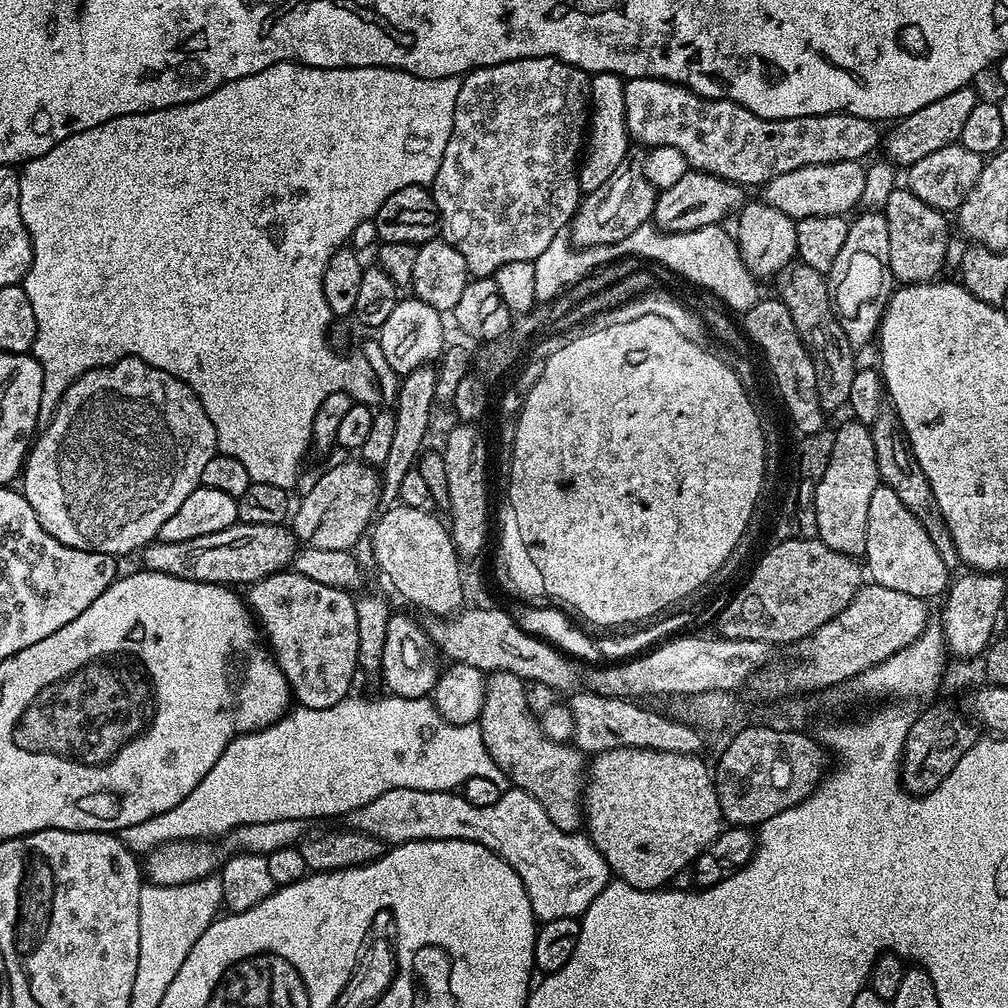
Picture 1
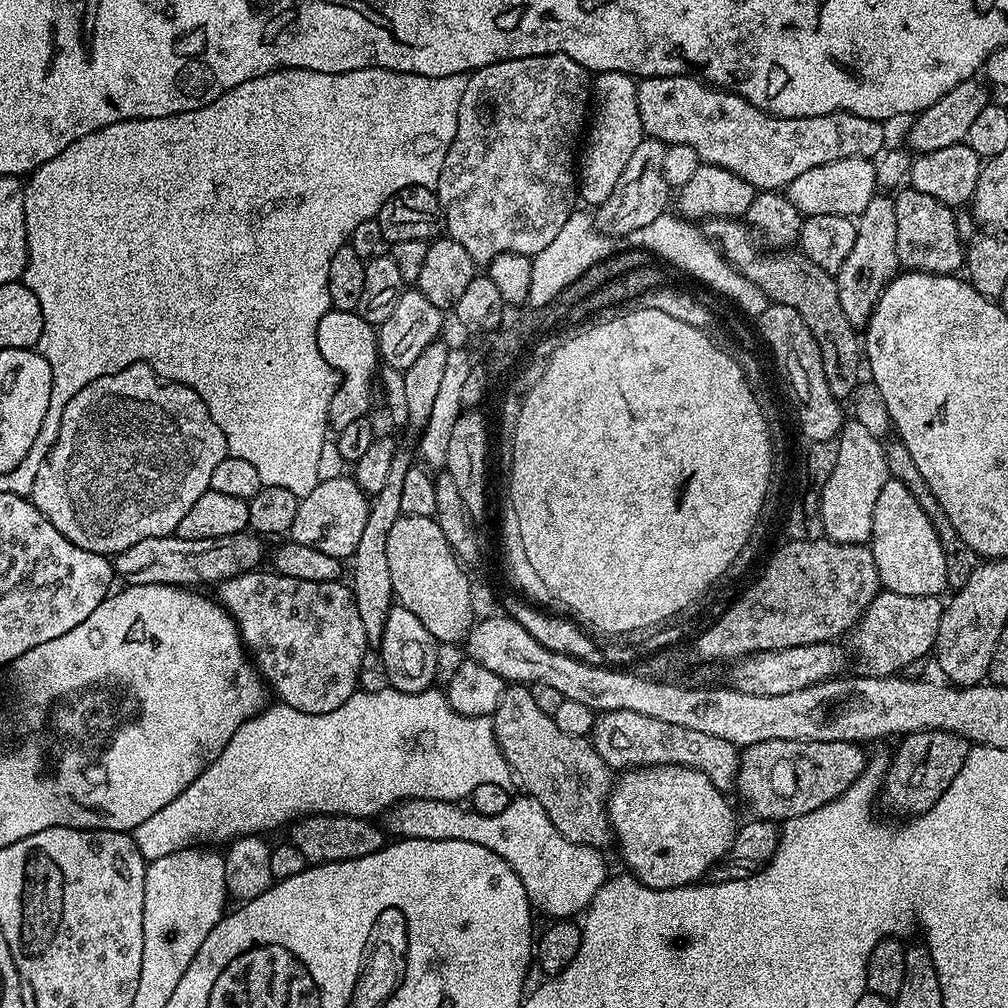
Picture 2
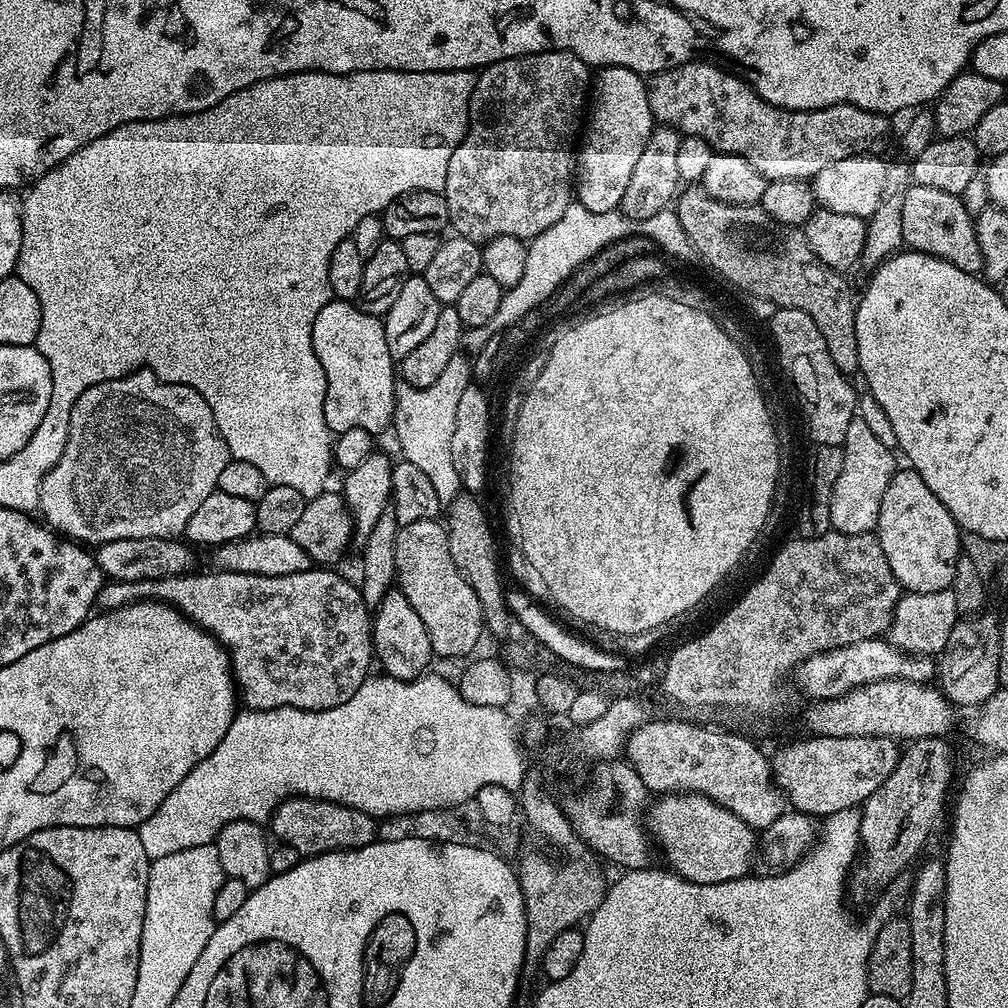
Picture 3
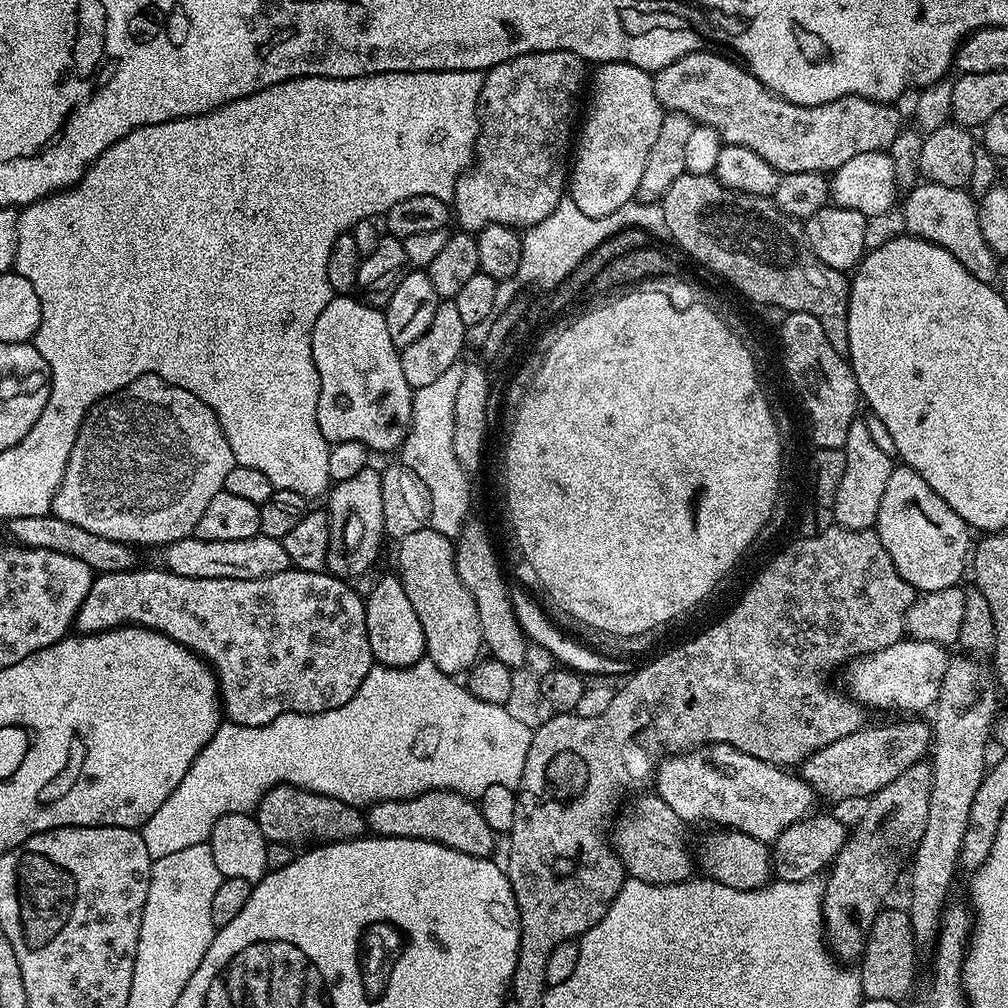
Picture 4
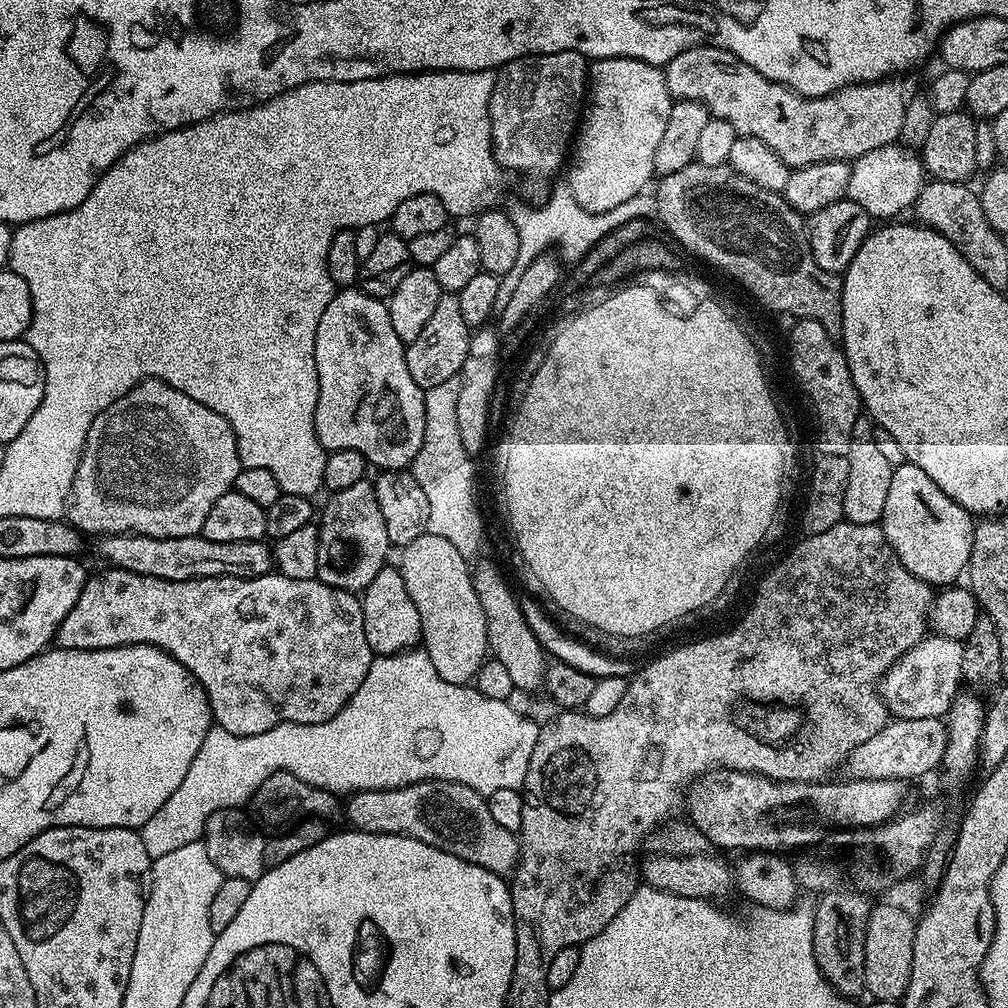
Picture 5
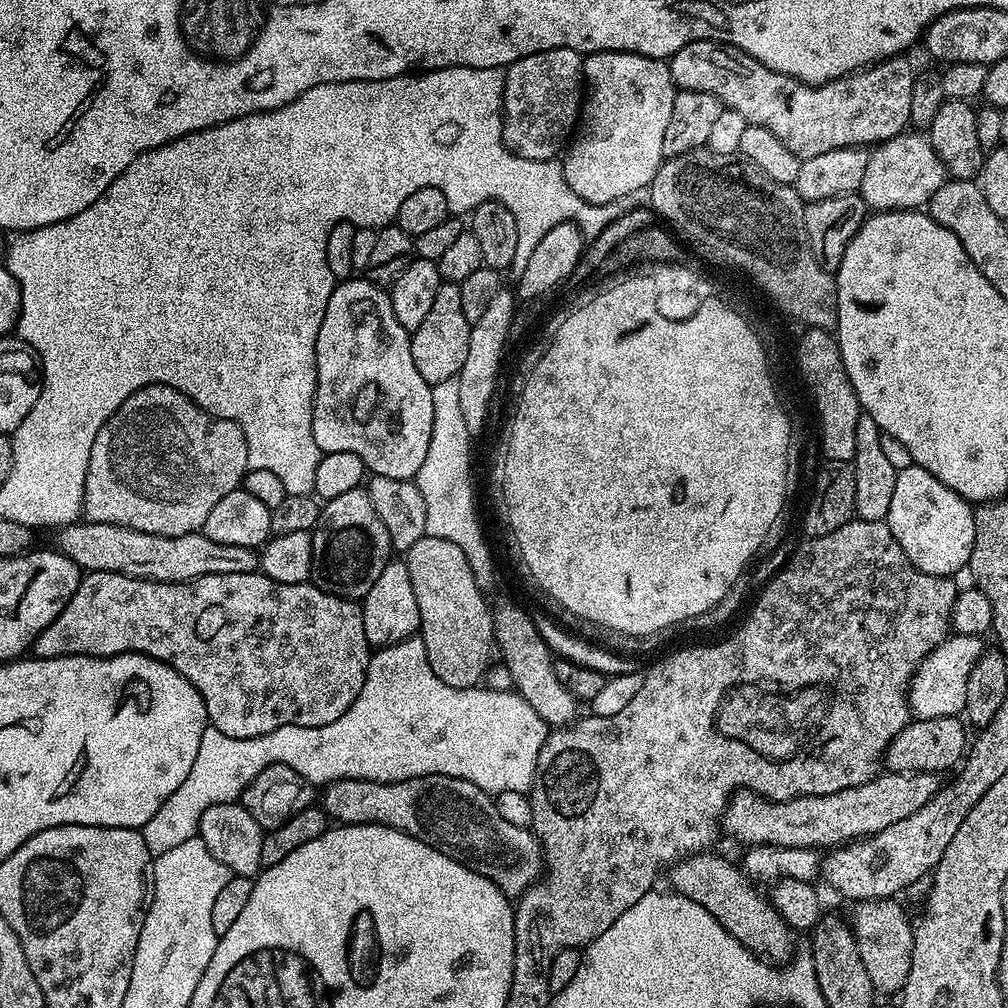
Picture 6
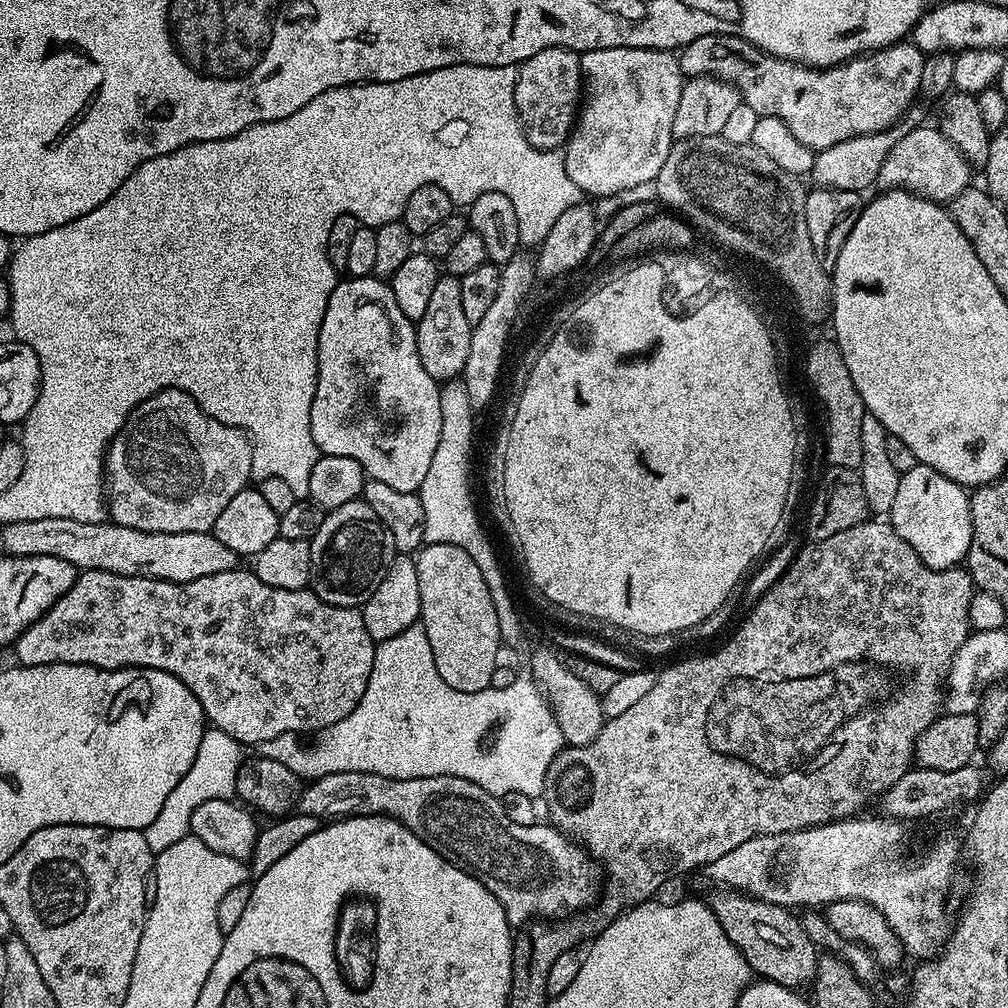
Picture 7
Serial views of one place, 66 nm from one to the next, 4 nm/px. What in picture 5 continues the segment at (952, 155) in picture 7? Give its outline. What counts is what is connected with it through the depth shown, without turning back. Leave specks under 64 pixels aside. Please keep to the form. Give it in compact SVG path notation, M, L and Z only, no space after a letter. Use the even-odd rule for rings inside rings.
M899 143L878 146L878 150L870 150L870 154L862 154L851 161L851 166L850 182L846 189L847 199L858 202L862 210L866 210L869 216L880 222L899 217L896 215L907 208L909 211L926 183L923 159L915 151Z

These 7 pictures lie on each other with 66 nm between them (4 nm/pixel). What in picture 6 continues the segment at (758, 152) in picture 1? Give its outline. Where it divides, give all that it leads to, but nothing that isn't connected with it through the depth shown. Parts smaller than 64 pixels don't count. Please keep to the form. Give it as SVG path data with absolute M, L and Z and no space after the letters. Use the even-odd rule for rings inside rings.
M699 40L682 46L682 50L670 57L667 66L677 89L714 94L714 98L718 98L724 108L738 110L738 114L742 114L742 118L746 118L749 124L770 130L770 134L774 134L774 138L778 138L786 150L790 150L802 161L814 158L817 154L827 154L829 150L875 146L883 140L901 135L910 124L910 90L914 75L911 62L904 59L908 58L903 55L893 56L891 60L882 60L870 68L861 68L858 72L851 72L848 76L825 84L804 84L793 76L778 74L762 66L758 58L738 50L733 44Z

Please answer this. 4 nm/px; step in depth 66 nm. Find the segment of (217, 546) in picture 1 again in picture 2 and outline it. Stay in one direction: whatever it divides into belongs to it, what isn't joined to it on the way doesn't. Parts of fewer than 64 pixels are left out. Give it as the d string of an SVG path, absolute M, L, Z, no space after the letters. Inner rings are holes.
M243 532L238 535L226 535L222 538L187 540L178 535L155 536L142 538L142 542L134 542L134 546L126 546L126 550L115 553L114 572L117 577L124 579L125 585L130 584L169 584L175 588L219 584L230 577L240 576L244 572L253 571L262 558L263 539L252 532Z

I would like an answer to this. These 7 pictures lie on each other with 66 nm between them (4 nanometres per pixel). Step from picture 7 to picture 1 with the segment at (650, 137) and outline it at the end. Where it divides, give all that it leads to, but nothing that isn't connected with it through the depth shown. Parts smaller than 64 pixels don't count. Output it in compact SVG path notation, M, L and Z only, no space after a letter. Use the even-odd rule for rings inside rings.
M597 72L591 77L591 81L590 143L586 148L586 159L578 168L580 190L584 194L596 191L599 193L612 177L621 171L622 165L625 163L625 161L623 162L624 155L628 152L628 144L630 145L628 117L624 115L625 81L609 72ZM591 140L592 145L590 145ZM587 156L588 161L586 161Z

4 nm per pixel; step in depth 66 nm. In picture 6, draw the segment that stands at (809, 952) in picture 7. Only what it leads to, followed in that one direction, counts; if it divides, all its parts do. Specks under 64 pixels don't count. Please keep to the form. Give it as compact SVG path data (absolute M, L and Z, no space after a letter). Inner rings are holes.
M709 850L673 864L670 869L671 891L690 898L690 902L698 902L698 906L705 908L736 941L757 956L767 958L777 966L793 959L793 929L788 927L769 899L760 897L756 889L759 887L737 865L736 869L726 857L715 856L714 853Z

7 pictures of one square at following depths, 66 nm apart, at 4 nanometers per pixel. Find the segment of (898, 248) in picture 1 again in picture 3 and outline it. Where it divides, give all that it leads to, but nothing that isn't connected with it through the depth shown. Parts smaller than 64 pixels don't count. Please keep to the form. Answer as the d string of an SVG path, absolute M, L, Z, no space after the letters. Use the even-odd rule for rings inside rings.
M912 184L902 198L902 238L911 251L930 254L973 274L981 271L976 225L959 196L933 190L931 186Z

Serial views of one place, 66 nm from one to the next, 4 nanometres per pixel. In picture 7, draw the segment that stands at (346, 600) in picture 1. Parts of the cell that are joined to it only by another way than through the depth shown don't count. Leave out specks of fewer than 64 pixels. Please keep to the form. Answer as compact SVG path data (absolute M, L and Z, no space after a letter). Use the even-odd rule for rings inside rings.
M102 570L93 572L81 571L76 581L66 594L41 617L37 618L30 627L15 640L17 665L29 668L30 666L46 666L47 664L85 664L95 668L157 668L166 670L166 674L174 674L198 698L204 711L205 721L211 727L230 734L241 746L259 746L270 738L278 738L278 734L295 732L297 734L315 734L324 728L334 726L334 722L342 722L354 706L362 698L366 690L366 682L370 682L370 670L374 666L374 654L377 641L370 638L366 630L364 613L360 608L343 608L334 606L330 602L322 602L316 593L308 588L298 590L282 590L278 586L266 586L262 578L258 578L255 571L237 570L226 574L210 574L206 578L198 578L194 582L175 584L169 580L156 580L152 576L119 576Z

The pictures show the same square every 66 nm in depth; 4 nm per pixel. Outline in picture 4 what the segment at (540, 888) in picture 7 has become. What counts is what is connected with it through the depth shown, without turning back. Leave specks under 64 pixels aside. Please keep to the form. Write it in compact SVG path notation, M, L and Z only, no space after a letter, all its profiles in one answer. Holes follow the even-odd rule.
M430 788L427 792L405 800L380 800L367 809L366 819L368 832L373 836L401 836L411 840L429 840L471 856L491 857L498 840L490 822L482 818L479 803L473 797L452 792L449 788Z

